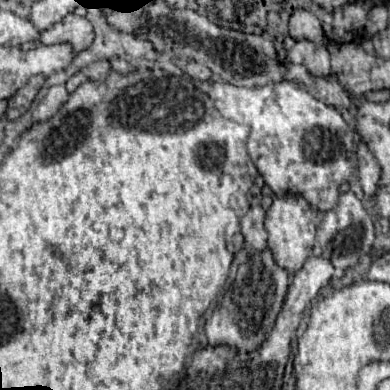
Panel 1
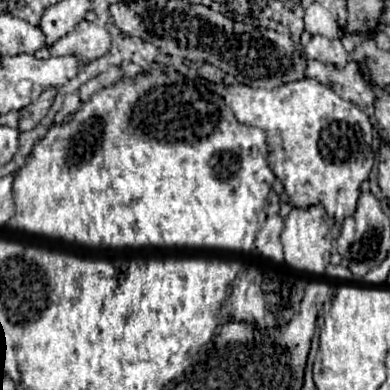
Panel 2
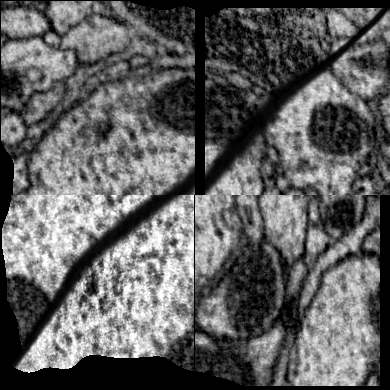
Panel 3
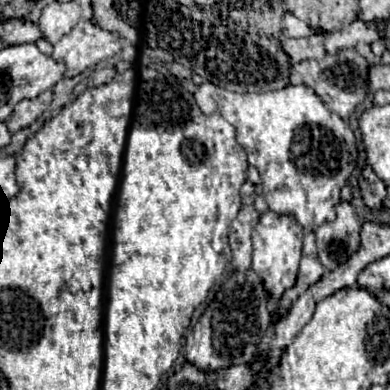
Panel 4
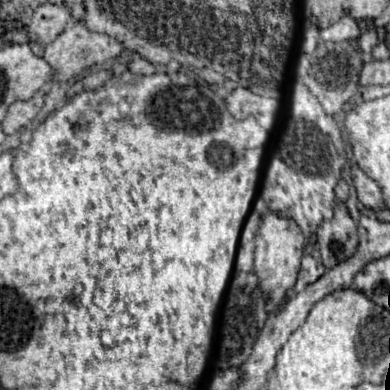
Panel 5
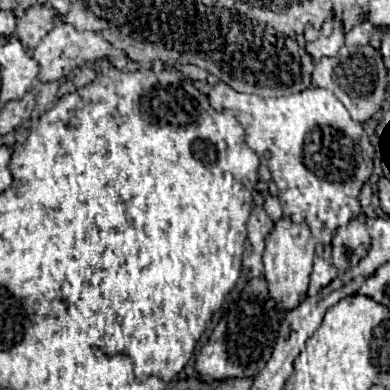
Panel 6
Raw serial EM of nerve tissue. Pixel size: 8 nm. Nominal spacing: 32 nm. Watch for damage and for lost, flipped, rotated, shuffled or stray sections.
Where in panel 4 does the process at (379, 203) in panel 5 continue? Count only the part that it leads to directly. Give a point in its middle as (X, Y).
(373, 190)

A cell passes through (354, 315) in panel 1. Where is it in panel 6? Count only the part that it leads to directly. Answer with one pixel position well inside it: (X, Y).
(361, 345)

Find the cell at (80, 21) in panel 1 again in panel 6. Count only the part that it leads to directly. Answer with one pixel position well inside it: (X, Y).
(65, 49)

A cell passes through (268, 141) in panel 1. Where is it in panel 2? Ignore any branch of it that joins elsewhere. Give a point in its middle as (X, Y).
(324, 147)

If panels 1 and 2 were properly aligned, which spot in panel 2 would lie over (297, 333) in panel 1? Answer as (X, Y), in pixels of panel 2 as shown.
(323, 305)

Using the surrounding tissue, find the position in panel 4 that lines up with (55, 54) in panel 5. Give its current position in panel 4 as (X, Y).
(62, 54)

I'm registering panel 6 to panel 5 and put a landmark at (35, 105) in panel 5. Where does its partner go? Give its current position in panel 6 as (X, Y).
(28, 103)

